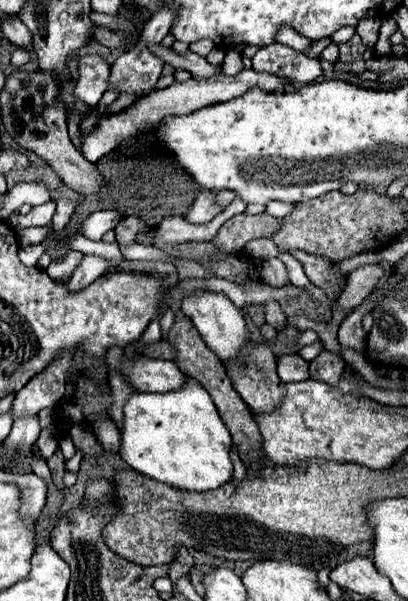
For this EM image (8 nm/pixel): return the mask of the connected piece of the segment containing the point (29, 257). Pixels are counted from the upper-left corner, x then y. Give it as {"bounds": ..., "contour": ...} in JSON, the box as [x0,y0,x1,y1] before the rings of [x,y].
{"bounds":[19,243,46,266],"contour":[[[42,243],[29,245],[19,250],[19,258],[26,266],[36,266],[37,260],[45,251],[46,247]]]}

